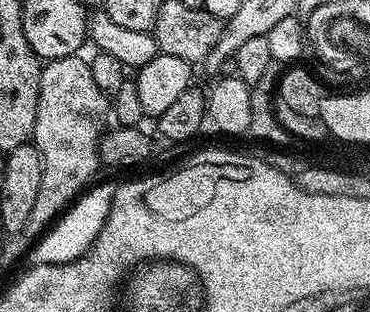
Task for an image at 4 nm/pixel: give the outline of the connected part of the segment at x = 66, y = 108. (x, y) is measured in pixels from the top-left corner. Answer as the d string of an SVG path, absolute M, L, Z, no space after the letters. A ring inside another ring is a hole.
M70 55L52 59L43 67L33 132L33 146L43 158L43 172L37 201L29 213L29 221L25 221L24 236L42 236L101 171L99 141L108 126L107 119L109 123L108 92L93 81L91 64L86 58Z

